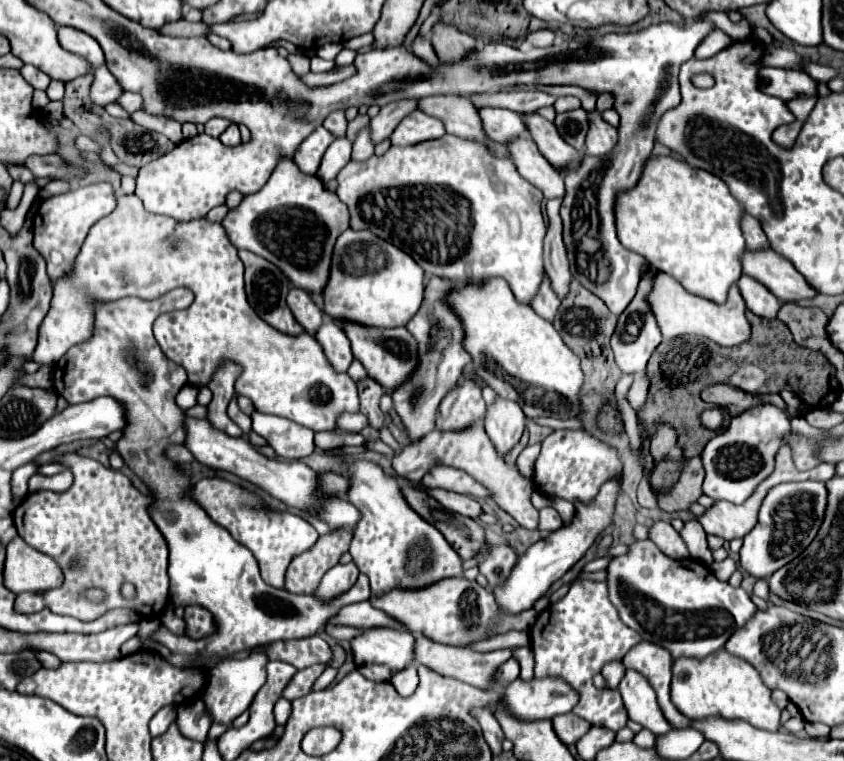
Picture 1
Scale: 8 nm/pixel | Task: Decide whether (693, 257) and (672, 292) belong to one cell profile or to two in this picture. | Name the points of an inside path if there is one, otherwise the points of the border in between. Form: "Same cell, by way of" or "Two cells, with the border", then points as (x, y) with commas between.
Two cells, with the border (658, 272), (664, 272), (675, 278), (688, 293), (696, 294), (713, 302)

